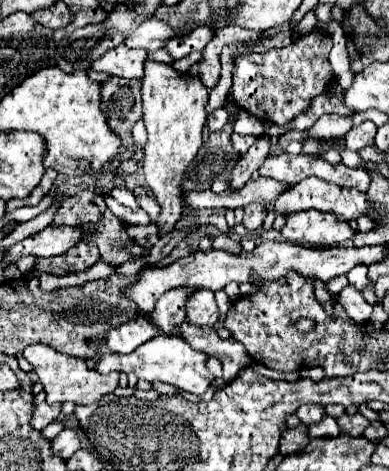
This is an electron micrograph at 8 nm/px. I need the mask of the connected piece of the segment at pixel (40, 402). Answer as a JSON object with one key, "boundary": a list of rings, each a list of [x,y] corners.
{"boundary":[[[40,391],[40,393],[34,397],[32,427],[34,427],[34,429],[44,429],[48,423],[52,423],[52,421],[56,421],[56,419],[58,419],[58,415],[60,415],[60,409],[62,409],[62,405],[60,405],[60,403],[48,405],[44,391]]]}

